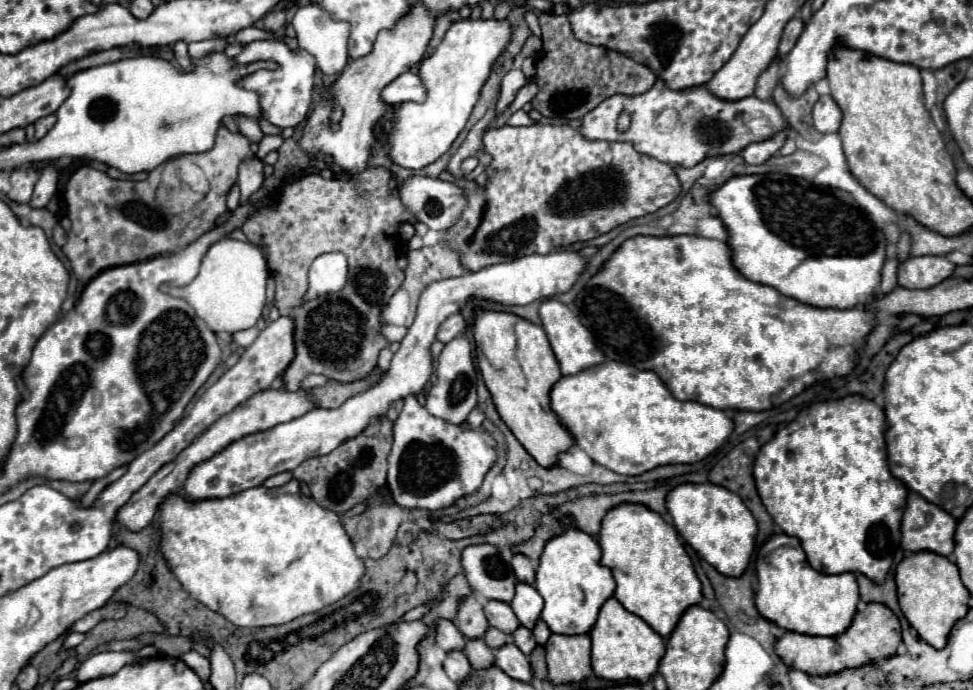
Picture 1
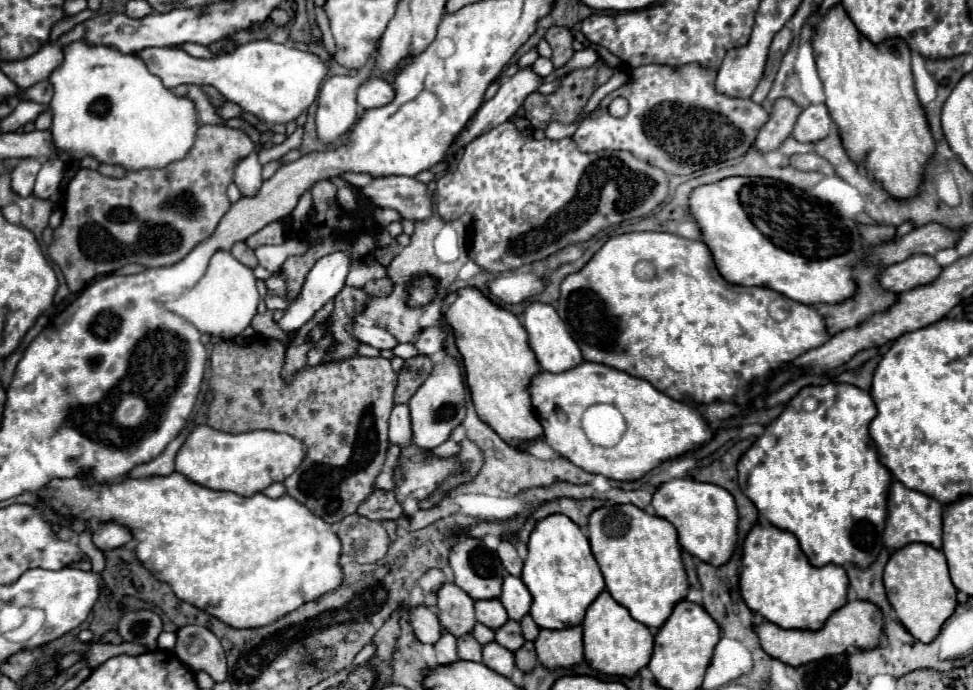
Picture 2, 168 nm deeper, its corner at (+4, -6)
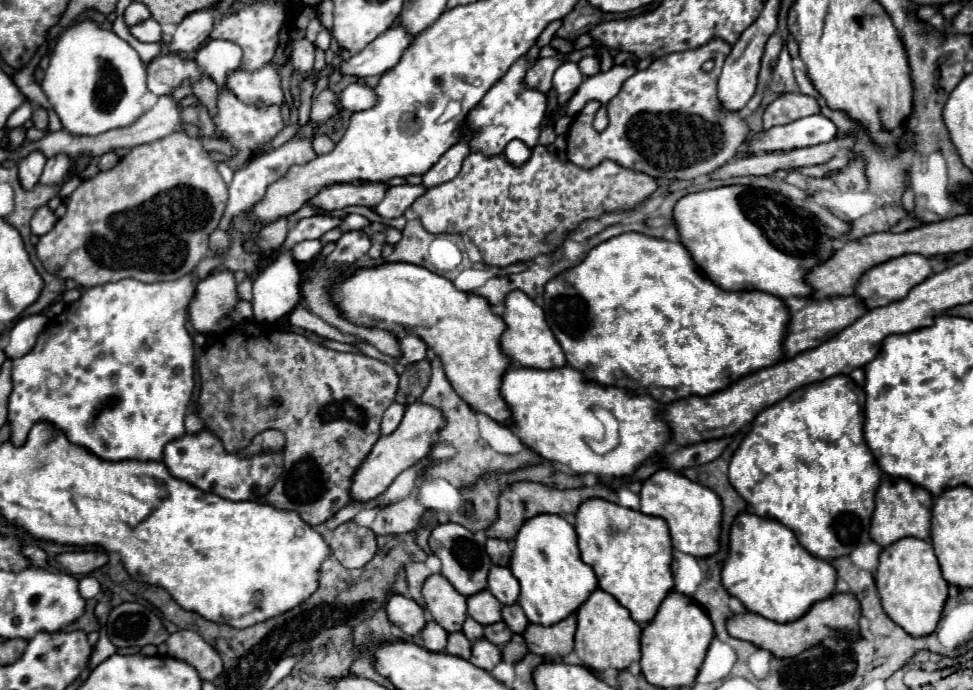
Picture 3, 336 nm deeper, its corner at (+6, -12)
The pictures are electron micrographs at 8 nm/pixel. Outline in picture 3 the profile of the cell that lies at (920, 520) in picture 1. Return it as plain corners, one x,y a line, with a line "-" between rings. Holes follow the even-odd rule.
882,476
880,486
876,490
876,498
874,498
876,510
872,514
872,524
870,524
870,538
878,544
878,546
890,546
892,542
906,538
906,536
914,536
914,538
922,538
928,540
930,538
930,512
932,512
932,494
922,488
916,486
904,478
892,478
892,476

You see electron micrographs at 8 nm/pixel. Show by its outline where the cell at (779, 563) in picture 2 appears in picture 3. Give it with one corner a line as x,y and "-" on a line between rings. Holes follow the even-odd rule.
740,512
730,528
730,554
722,564
722,586
728,594
740,598
746,610
756,612
768,620
792,622
798,620
816,600
824,600
836,592
836,570
828,560
812,556
800,542
794,532
772,518
760,518
750,512

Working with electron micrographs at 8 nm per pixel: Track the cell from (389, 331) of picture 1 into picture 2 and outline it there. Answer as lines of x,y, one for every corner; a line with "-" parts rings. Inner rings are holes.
354,324
352,326
352,332
354,332
354,336
362,342
362,344
370,344
370,346
374,346
374,348
378,348
378,350
392,350
398,342
394,342
394,336
392,334
388,334
386,330
382,330
382,328
376,328
376,326
372,326
372,328
366,328
366,326
360,326
360,324

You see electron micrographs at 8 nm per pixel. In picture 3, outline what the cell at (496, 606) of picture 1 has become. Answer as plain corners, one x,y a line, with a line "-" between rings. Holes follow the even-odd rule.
488,590
476,592
476,596
468,596
466,606
468,606
468,616
472,616
482,626
502,620
502,616
500,616
502,604

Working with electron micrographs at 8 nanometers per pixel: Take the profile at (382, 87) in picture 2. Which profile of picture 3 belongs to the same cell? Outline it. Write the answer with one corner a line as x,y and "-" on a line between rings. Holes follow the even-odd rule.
350,84
342,94
340,94
340,106
344,110
350,112
360,112
360,110
368,110
372,108
376,102
374,90
370,86
362,86
362,84

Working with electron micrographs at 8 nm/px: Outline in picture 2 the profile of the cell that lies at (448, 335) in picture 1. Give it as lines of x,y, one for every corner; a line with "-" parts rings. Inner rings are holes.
432,326
432,328
424,328
420,332
420,336
416,340
416,348
424,356
432,356
444,348
444,342
446,342
446,332
440,326

